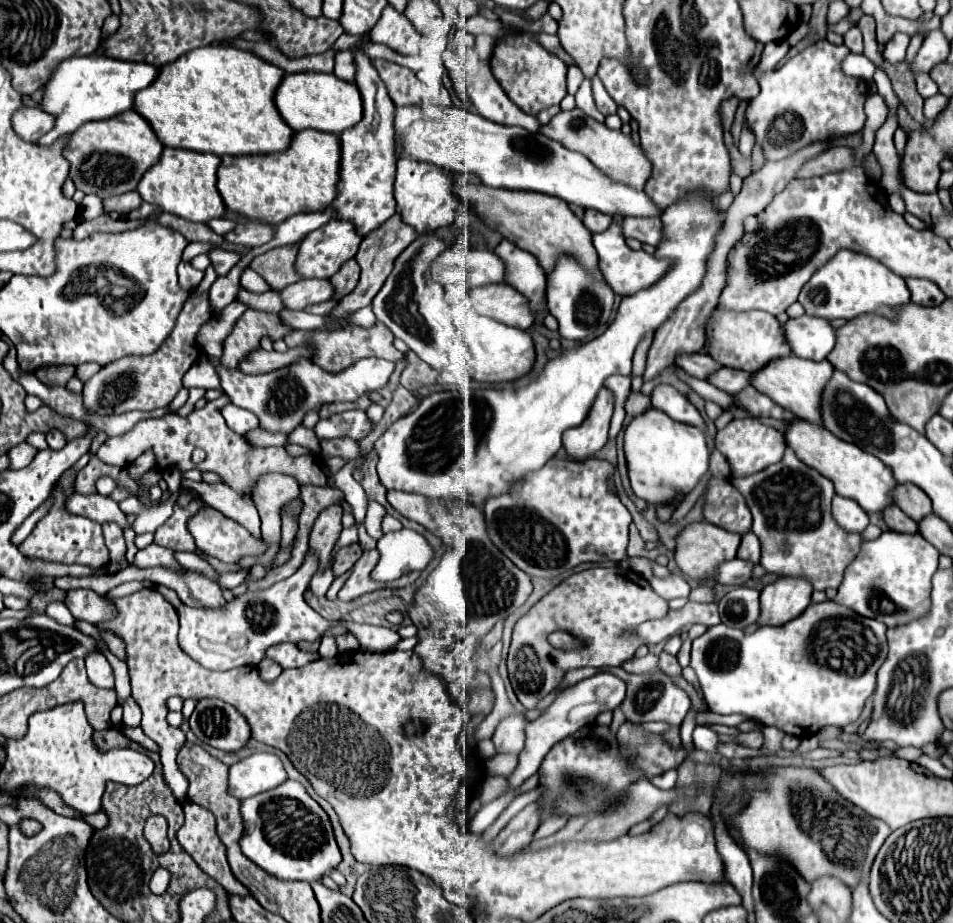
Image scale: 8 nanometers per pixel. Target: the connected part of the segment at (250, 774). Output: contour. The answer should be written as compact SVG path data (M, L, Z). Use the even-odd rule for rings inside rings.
M252 753L228 771L228 791L236 799L248 799L282 785L288 779L280 759L272 753Z

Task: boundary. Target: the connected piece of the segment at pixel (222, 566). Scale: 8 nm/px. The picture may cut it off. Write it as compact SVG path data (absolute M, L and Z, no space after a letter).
M194 549L194 553L196 553L196 555L200 557L200 559L204 559L204 561L208 561L208 563L210 563L210 565L212 565L212 567L214 567L216 571L220 571L220 573L222 573L222 571L226 573L226 571L232 571L232 569L236 569L234 565L226 565L226 563L220 563L218 559L214 559L214 557L210 557L210 555L206 555L206 553L202 553L200 549Z

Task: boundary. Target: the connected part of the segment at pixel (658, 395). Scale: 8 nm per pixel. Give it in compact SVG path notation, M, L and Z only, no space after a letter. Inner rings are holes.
M656 385L650 395L650 401L652 401L652 407L664 411L674 421L684 421L706 433L706 425L698 409L682 393L678 393L672 385Z

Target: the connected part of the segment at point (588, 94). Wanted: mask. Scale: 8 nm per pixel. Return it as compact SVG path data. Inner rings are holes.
M584 79L584 83L580 85L580 89L576 93L576 107L582 109L588 117L604 123L604 115L596 109L596 103L594 103L594 97L592 97L592 87L590 87L588 79Z

